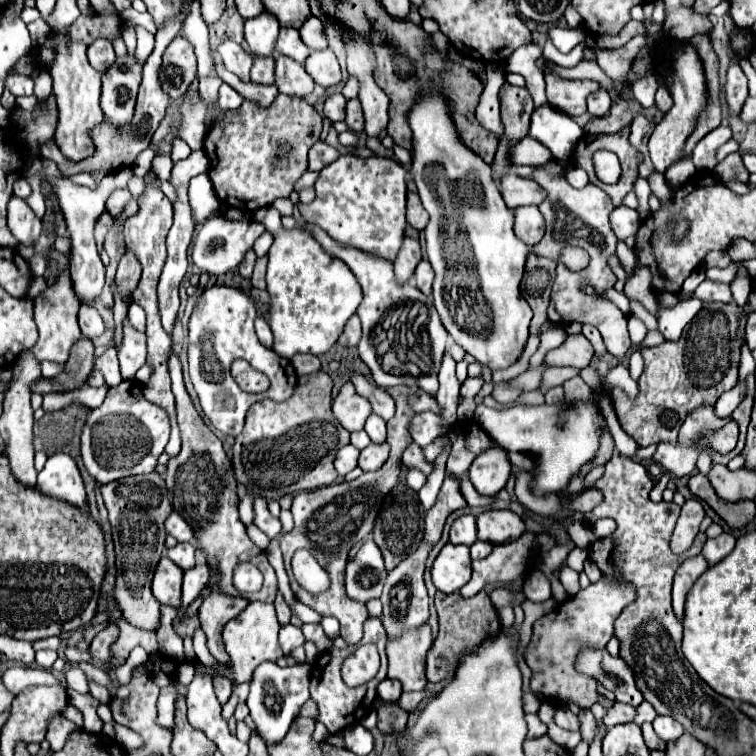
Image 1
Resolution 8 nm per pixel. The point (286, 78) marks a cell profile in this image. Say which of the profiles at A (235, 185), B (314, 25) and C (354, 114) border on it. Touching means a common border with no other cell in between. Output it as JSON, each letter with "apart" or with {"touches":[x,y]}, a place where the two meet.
{"A":{"touches":[292,95]},"B":"apart","C":"apart"}

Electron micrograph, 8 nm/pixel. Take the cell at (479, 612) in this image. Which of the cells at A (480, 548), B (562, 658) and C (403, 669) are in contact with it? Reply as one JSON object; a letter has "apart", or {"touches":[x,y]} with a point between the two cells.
{"A":"apart","B":"apart","C":{"touches":[425,667]}}

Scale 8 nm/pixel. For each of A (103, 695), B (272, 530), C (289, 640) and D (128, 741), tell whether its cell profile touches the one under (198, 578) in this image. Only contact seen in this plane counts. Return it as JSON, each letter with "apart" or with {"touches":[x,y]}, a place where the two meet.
{"A":"apart","B":"apart","C":"apart","D":"apart"}

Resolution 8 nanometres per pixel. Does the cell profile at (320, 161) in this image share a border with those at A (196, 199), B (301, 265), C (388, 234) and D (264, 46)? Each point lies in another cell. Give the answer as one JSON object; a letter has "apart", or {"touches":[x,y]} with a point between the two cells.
{"A":"apart","B":"apart","C":{"touches":[329,163]},"D":"apart"}

